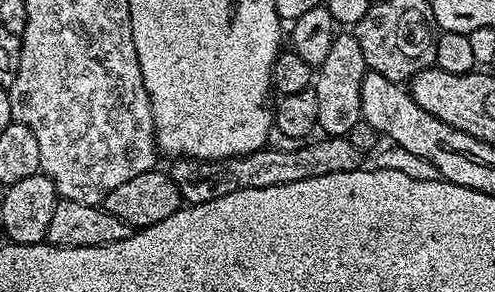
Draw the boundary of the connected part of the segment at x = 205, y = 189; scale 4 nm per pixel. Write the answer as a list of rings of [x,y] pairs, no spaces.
[[[324,136],[319,139],[304,142],[301,148],[296,150],[280,150],[265,146],[245,156],[231,156],[225,160],[176,158],[171,161],[170,175],[174,186],[178,186],[181,201],[201,204],[243,188],[265,188],[302,182],[306,178],[318,178],[335,172],[354,172],[361,167],[360,152],[352,138]]]

